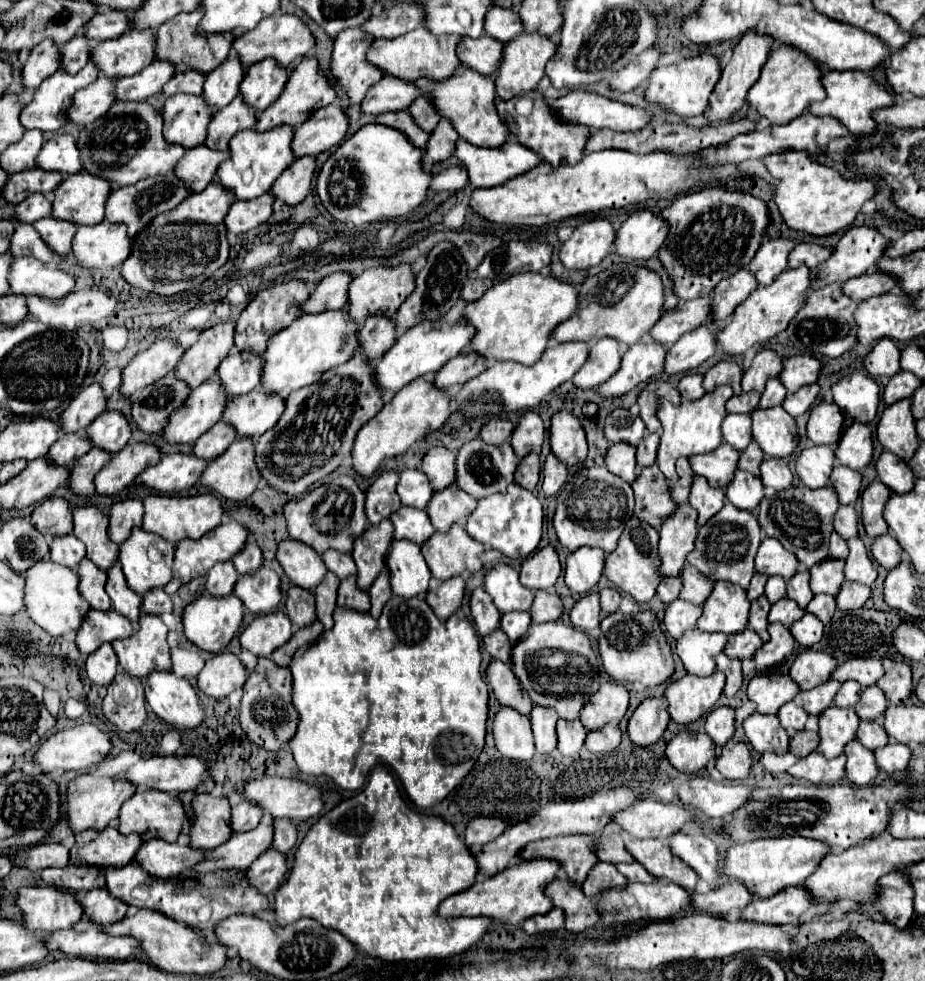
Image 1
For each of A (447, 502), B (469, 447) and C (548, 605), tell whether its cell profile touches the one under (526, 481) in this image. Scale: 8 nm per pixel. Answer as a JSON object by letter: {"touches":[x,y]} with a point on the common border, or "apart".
{"A":"apart","B":{"touches":[515,469]},"C":"apart"}

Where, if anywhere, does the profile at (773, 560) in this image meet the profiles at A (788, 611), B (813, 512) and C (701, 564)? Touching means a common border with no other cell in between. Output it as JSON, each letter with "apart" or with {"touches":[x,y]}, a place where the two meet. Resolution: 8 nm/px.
{"A":"apart","B":{"touches":[784,547]},"C":{"touches":[756,554]}}

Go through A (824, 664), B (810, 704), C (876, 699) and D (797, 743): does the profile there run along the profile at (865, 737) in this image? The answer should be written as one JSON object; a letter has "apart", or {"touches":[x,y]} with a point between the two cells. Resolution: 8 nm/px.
{"A":"apart","B":"apart","C":{"touches":[870,719]},"D":"apart"}

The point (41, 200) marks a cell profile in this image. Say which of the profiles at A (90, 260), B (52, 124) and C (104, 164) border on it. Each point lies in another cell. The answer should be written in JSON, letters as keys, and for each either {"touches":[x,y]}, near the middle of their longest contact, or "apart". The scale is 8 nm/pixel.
{"A":"apart","B":"apart","C":"apart"}

